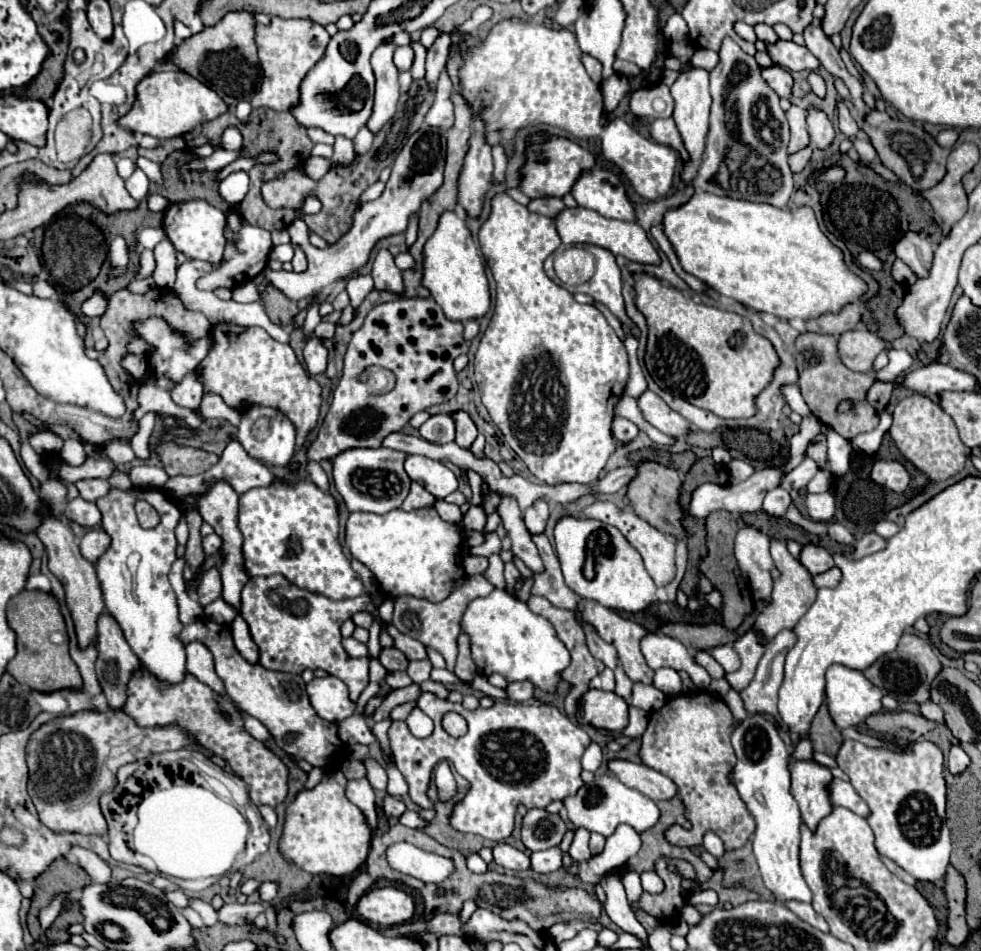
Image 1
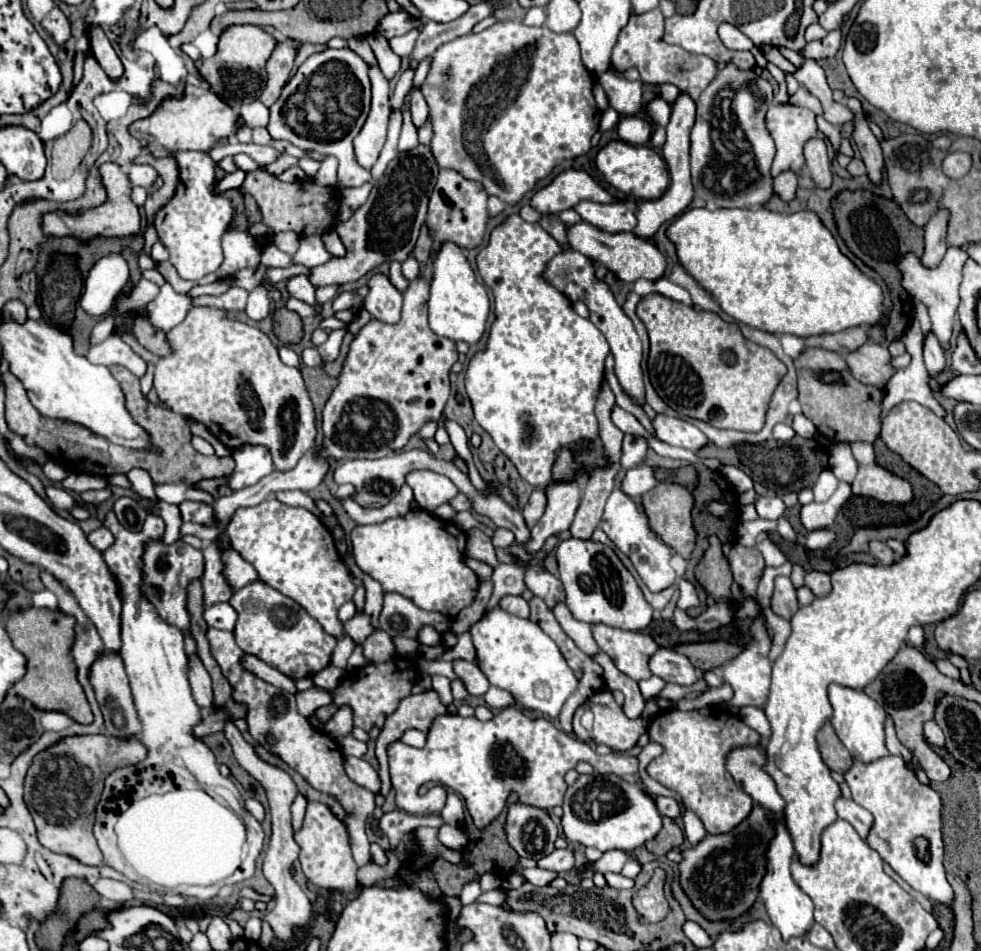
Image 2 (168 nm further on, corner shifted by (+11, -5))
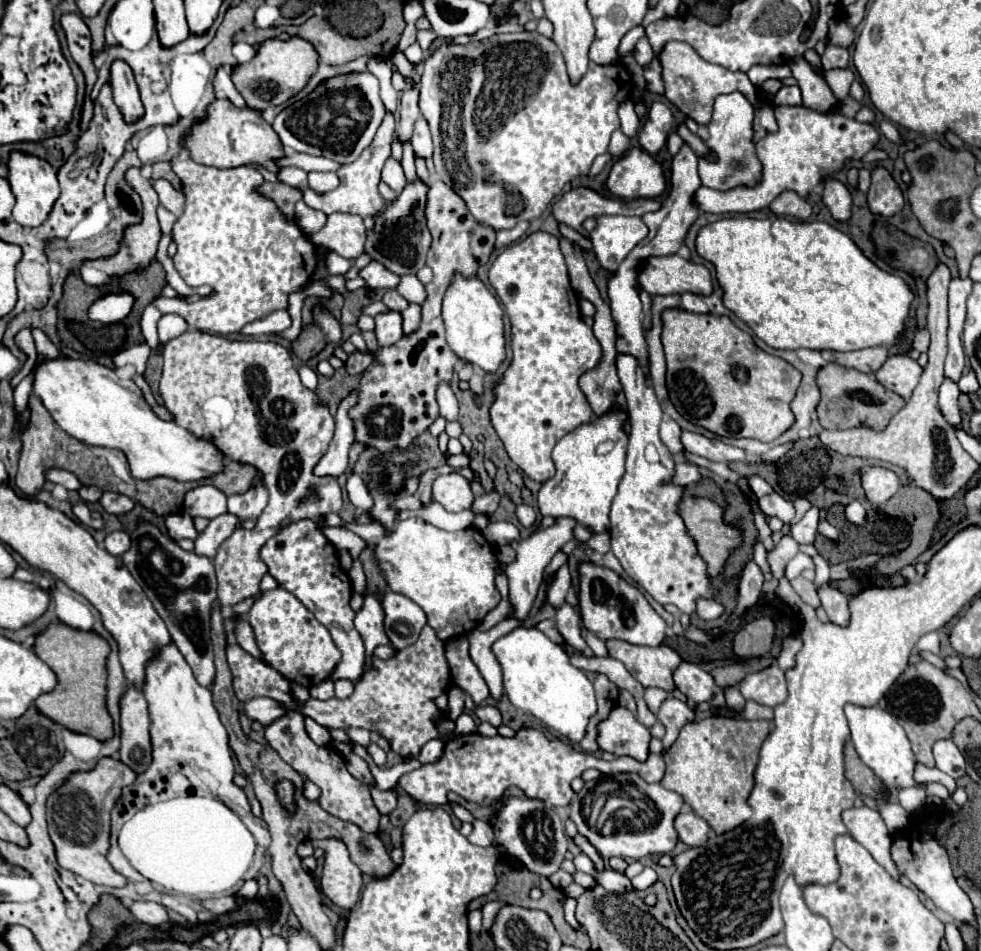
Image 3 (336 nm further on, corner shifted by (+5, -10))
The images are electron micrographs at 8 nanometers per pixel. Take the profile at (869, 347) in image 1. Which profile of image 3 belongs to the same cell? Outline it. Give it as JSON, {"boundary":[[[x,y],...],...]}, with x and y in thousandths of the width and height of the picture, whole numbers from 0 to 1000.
{"boundary":[[[906,374],[890,395],[898,406],[925,421],[937,402],[937,391],[941,391],[941,387],[927,374]]]}

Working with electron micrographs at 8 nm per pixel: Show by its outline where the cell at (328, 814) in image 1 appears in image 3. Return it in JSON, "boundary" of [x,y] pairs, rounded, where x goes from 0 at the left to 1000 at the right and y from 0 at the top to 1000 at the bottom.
{"boundary":[[[329,881],[319,885],[331,896],[327,938],[348,955],[360,955],[370,934],[370,919],[358,906],[356,894],[346,881]]]}

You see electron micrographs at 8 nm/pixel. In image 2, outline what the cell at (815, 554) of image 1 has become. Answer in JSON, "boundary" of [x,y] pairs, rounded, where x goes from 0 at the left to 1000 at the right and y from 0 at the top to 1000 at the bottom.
{"boundary":[[[827,600],[821,605],[821,615],[829,621],[831,628],[841,628],[847,621],[847,609],[843,603],[835,603],[835,600]]]}

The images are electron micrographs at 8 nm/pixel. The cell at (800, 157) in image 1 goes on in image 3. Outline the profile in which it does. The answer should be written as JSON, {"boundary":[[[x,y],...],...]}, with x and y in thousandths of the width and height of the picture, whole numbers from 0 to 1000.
{"boundary":[[[808,200],[796,202],[796,204],[786,212],[784,219],[786,219],[786,223],[792,225],[792,227],[802,225],[802,227],[810,227],[810,229],[814,229],[814,231],[821,231],[821,229],[825,229],[825,225],[827,225],[827,217],[823,215],[823,210],[817,208],[817,206],[814,206],[812,202],[808,202]]]}

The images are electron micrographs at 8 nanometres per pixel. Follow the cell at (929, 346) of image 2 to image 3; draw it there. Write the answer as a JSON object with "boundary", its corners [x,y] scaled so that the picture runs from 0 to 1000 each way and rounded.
{"boundary":[[[963,397],[961,404],[959,404],[959,408],[957,408],[957,429],[959,429],[959,433],[961,433],[961,437],[963,437],[963,442],[967,446],[980,448],[976,416],[978,416],[976,402],[971,402],[969,397]]]}

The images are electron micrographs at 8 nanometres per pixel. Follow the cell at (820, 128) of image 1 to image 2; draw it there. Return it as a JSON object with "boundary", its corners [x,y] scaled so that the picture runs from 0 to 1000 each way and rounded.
{"boundary":[[[825,146],[821,150],[821,167],[823,167],[823,180],[829,186],[831,195],[837,199],[845,199],[849,190],[847,182],[847,171],[843,165],[841,148],[839,146]]]}

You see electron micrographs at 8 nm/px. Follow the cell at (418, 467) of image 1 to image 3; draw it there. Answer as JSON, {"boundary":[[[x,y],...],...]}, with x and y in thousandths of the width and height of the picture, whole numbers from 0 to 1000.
{"boundary":[[[456,498],[448,501],[441,507],[441,526],[448,528],[458,538],[470,538],[480,534],[482,517],[472,501]]]}

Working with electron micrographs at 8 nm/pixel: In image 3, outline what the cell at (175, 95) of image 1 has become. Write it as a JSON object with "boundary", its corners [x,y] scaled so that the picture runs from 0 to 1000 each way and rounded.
{"boundary":[[[219,103],[211,111],[209,124],[201,126],[195,132],[195,137],[187,143],[185,151],[199,170],[219,175],[219,177],[240,177],[244,172],[256,172],[256,175],[266,172],[272,179],[282,181],[284,177],[280,175],[280,166],[286,166],[291,162],[278,135],[266,124],[264,118],[256,114],[240,114],[233,105],[227,105],[227,103]]]}

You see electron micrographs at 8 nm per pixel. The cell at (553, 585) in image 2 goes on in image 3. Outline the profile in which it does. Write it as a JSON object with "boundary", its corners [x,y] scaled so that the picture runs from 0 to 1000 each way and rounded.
{"boundary":[[[578,633],[574,637],[570,637],[568,646],[566,646],[566,652],[568,652],[570,667],[576,671],[578,677],[582,677],[594,690],[604,690],[604,686],[598,681],[596,673],[592,671],[592,665],[590,665],[590,644],[584,637],[580,637]]]}

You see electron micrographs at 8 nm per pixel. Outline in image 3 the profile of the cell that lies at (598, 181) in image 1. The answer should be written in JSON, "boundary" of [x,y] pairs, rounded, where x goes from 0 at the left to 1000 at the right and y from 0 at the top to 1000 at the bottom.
{"boundary":[[[611,227],[607,231],[609,231],[609,238],[602,242],[602,254],[604,254],[607,269],[619,286],[627,286],[631,278],[637,273],[637,269],[643,265],[643,261],[649,254],[653,254],[662,242],[655,236],[655,231],[649,227]]]}

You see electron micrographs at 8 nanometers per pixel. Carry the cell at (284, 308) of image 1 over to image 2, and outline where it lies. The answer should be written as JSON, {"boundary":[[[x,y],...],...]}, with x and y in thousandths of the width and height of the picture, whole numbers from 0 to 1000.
{"boundary":[[[282,325],[278,329],[280,335],[280,352],[288,363],[301,363],[309,356],[309,335],[295,327],[295,325]]]}

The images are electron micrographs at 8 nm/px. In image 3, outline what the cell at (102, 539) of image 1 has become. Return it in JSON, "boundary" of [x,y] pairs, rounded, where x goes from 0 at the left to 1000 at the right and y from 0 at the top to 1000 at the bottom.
{"boundary":[[[113,559],[107,564],[107,578],[115,585],[125,585],[131,576],[131,562],[129,559]]]}

